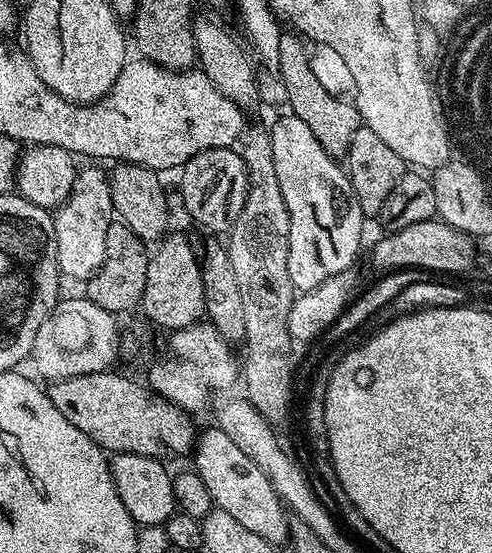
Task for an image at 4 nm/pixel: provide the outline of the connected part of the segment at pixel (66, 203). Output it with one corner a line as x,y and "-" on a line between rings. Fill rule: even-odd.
103,167
83,168
73,178
70,194
55,209
50,220
50,236
54,241
54,256
58,261
58,272
72,280
87,281
99,269
104,257
106,234
113,215
112,199
108,189
108,176

